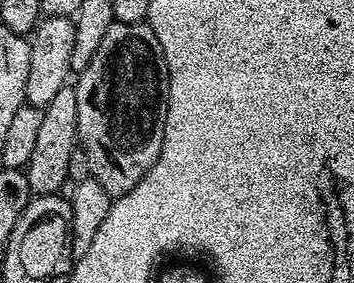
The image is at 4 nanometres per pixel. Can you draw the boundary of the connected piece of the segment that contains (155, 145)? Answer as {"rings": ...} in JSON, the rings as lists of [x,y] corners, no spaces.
{"rings":[[[145,21],[142,23],[117,23],[110,25],[106,37],[94,53],[86,69],[79,72],[75,80],[78,101],[78,125],[76,137],[79,150],[88,158],[90,175],[106,189],[111,197],[125,195],[146,177],[146,173],[158,161],[162,153],[162,141],[166,129],[168,112],[168,70],[164,64],[162,45],[154,37],[154,29]]]}

